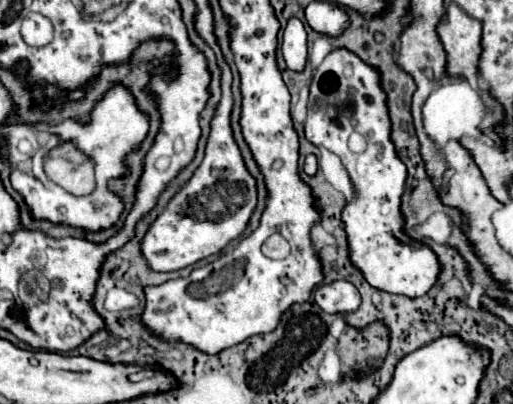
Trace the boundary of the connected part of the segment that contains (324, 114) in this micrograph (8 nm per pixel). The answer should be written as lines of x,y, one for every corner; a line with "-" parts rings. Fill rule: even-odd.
335,48
329,52
319,68
315,70
315,76
311,80
311,92
307,102
307,120
305,120
305,136
311,144
323,146
329,152
337,154
347,168
353,186
355,186
355,198
345,206
343,210
343,222
349,236
349,248
351,248
351,260
353,264
363,272
365,280
375,286
377,290
405,294
405,296
423,296
427,294
433,284
439,278
441,264
435,252
419,240
413,240
405,234
405,218
401,214
401,196
407,180
407,168
399,160
395,152
395,144
391,144
391,120
387,116
387,94
381,88
381,76
377,68
371,68
371,64
359,60
353,52
347,48
-
353,132
359,132
367,140
367,150
363,150
359,156
363,156
363,168
355,168
355,152
347,148
347,140

